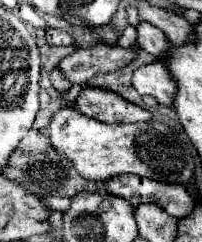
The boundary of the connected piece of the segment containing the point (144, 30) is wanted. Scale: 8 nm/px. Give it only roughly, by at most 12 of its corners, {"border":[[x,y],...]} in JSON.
{"border":[[139,22],[139,48],[163,56],[169,48],[165,34],[149,22]]}

